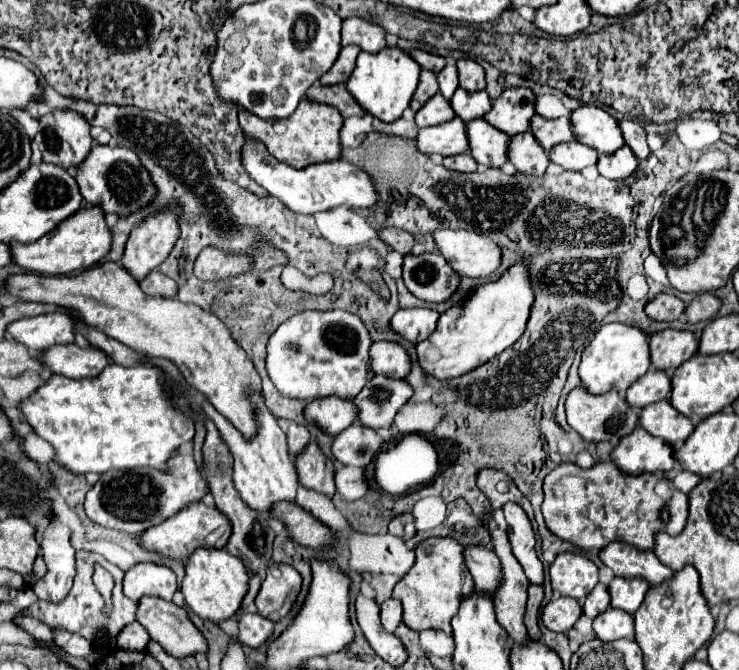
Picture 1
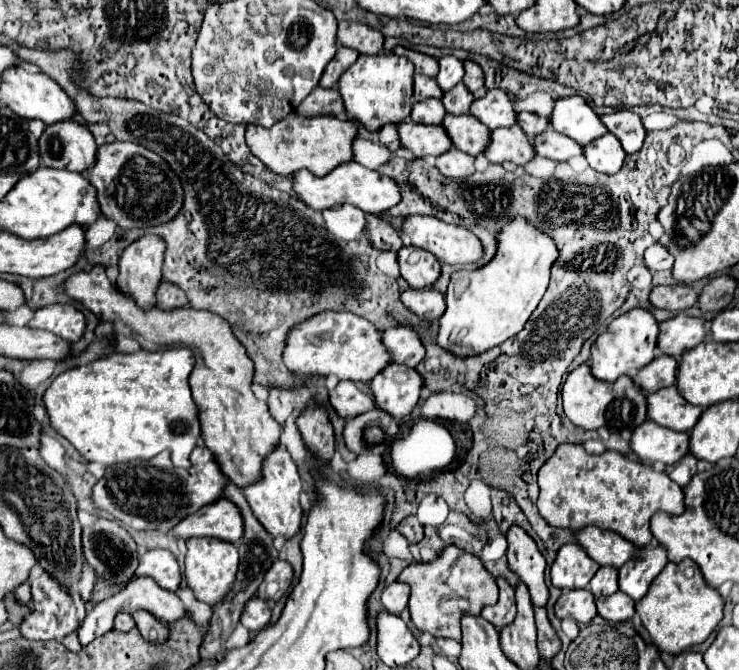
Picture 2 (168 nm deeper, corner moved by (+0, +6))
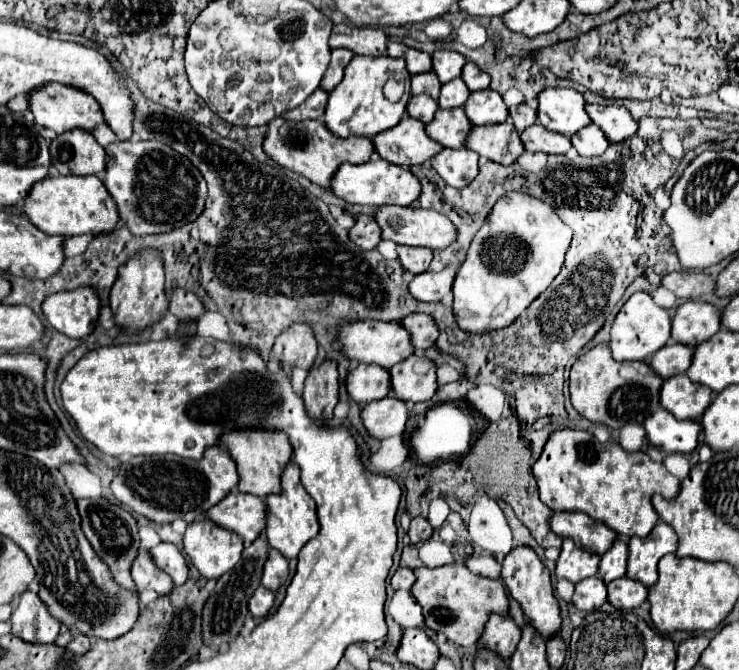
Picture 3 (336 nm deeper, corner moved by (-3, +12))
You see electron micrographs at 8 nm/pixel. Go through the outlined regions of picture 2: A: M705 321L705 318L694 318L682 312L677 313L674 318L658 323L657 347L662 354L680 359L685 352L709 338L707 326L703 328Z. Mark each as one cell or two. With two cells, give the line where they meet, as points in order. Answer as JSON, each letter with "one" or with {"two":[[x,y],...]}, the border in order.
{"A":"one"}

